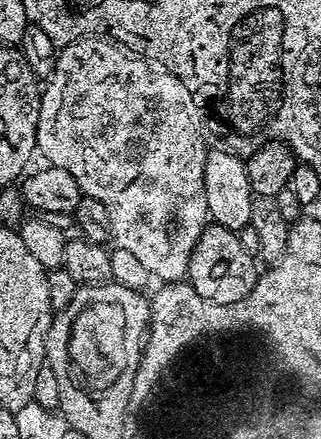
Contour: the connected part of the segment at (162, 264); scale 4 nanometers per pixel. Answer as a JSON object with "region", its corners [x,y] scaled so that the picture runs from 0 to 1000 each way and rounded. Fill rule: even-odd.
{"region":[[[321,82],[255,84],[246,93],[224,93],[196,105],[178,118],[174,150],[165,166],[134,187],[125,216],[125,251],[118,253],[118,308],[112,310],[112,337],[121,355],[140,358],[150,376],[181,380],[193,390],[218,390],[231,399],[231,412],[243,417],[249,437],[268,446],[290,446],[308,460],[330,467],[333,487],[343,490],[343,517],[349,519],[346,547],[364,560],[393,565],[455,608],[477,633],[498,645],[548,645],[586,629],[579,581],[595,581],[623,542],[617,526],[645,522],[654,510],[648,474],[642,472],[642,426],[636,401],[642,399],[642,362],[648,349],[636,339],[636,312],[623,305],[623,285],[611,278],[617,241],[598,219],[598,210],[545,175],[511,148],[489,139],[467,139],[430,121],[414,121],[389,103],[377,103]],[[548,490],[548,503],[567,508],[567,517],[586,517],[586,544],[567,544],[567,554],[523,554],[517,540],[517,503],[530,503]]]}

